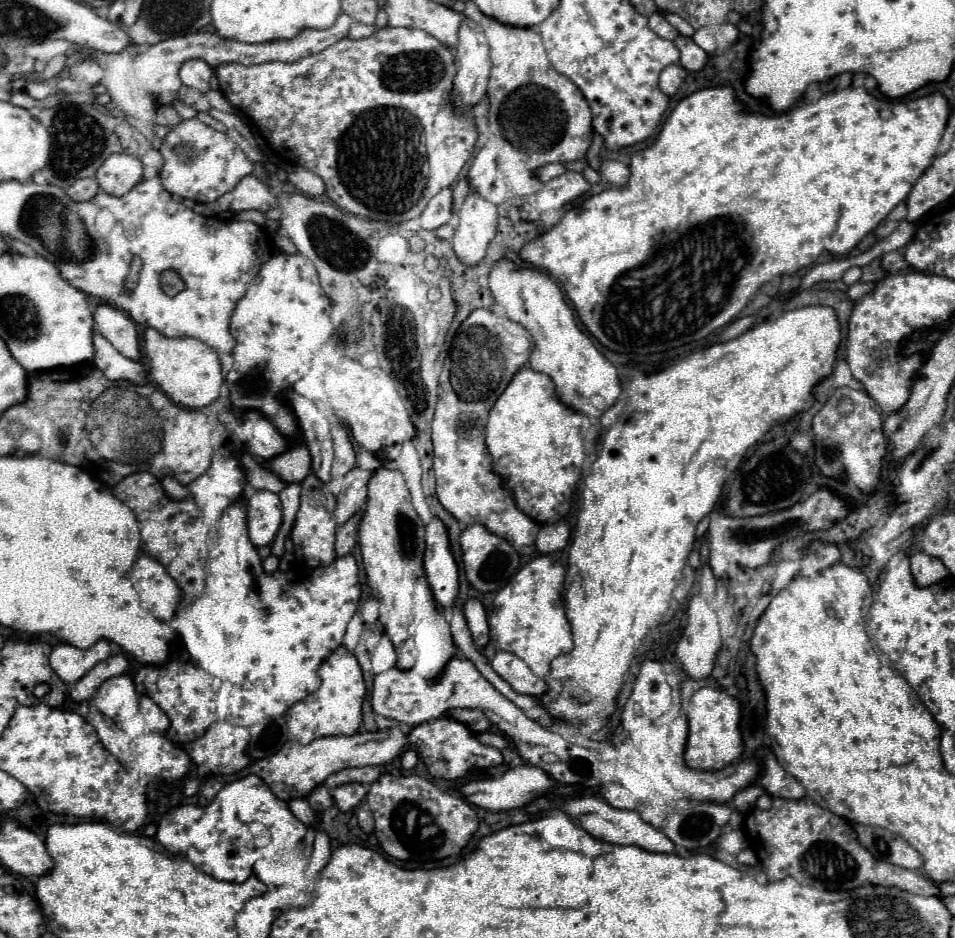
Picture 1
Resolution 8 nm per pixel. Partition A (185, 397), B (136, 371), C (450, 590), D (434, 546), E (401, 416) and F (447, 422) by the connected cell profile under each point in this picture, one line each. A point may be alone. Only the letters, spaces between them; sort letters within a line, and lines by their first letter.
A
B
C D
E
F

